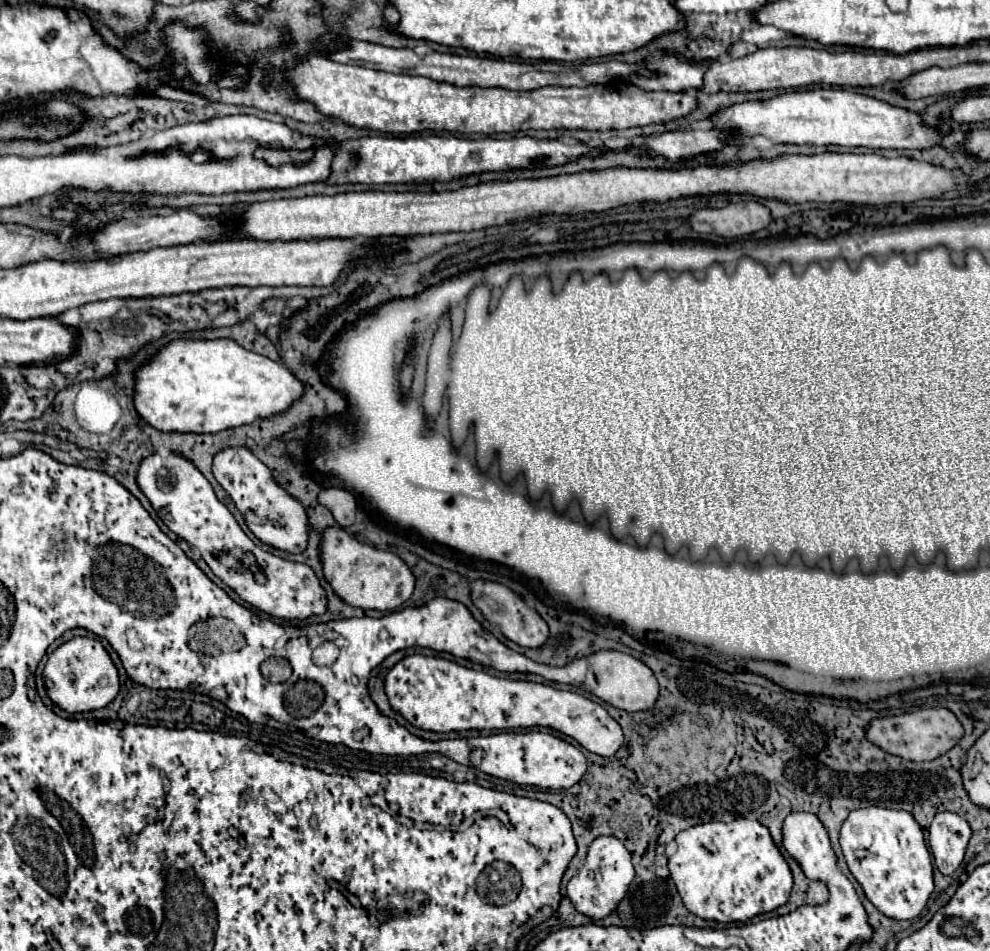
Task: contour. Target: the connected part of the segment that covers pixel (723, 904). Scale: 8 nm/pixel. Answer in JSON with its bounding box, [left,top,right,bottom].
[668,820,792,922]

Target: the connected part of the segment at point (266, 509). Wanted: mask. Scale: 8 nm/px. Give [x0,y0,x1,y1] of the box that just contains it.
[212,448,308,554]

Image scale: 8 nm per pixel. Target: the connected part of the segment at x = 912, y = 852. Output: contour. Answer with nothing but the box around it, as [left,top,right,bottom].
[840,806,934,920]

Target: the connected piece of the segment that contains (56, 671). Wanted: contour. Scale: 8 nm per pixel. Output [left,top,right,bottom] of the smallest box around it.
[44,638,120,712]

